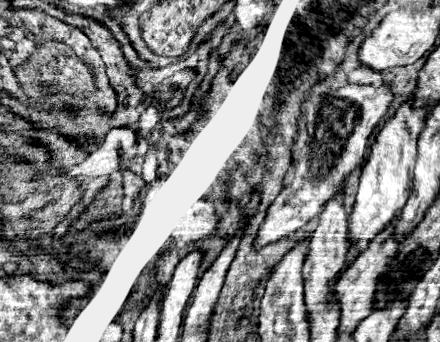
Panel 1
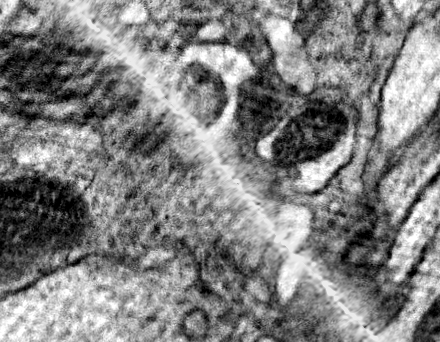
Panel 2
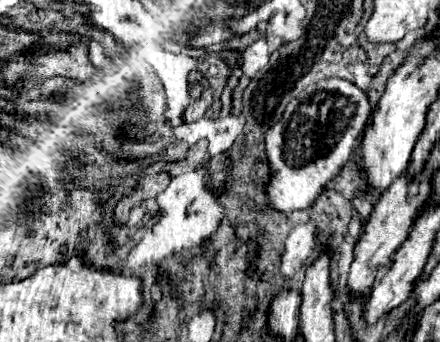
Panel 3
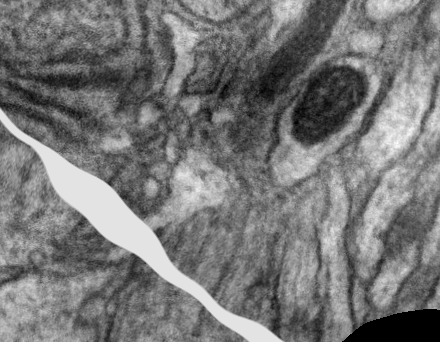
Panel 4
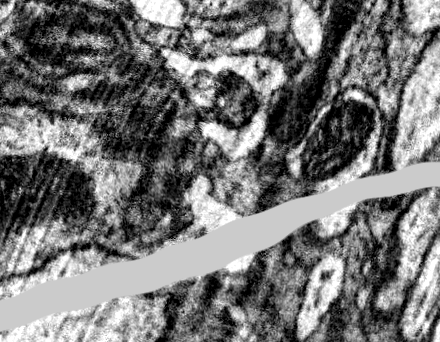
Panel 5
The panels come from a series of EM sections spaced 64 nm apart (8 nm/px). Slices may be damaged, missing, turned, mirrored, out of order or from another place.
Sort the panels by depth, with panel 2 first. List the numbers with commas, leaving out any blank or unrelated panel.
2, 5, 3, 4, 1

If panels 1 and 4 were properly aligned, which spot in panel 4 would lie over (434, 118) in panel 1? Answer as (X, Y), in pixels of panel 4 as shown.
(438, 96)

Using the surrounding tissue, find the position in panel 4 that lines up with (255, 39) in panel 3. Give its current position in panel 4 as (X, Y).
(265, 22)

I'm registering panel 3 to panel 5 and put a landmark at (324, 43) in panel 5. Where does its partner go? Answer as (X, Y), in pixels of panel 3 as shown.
(310, 38)

